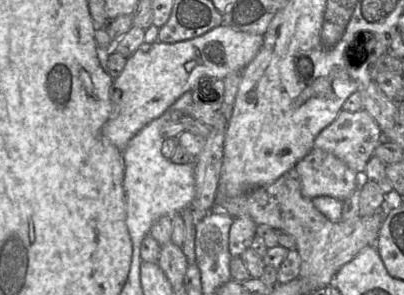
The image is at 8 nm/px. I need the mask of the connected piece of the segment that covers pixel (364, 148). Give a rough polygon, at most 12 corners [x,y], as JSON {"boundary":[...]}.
{"boundary":[[365,109],[341,110],[314,148],[363,174],[382,141]]}

